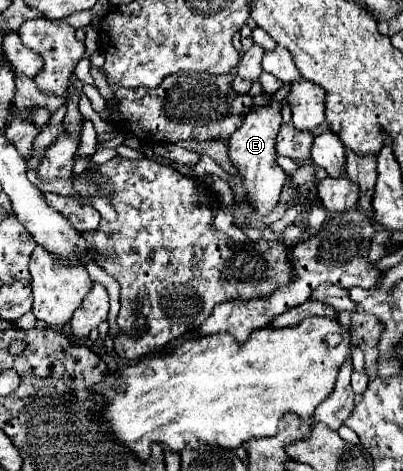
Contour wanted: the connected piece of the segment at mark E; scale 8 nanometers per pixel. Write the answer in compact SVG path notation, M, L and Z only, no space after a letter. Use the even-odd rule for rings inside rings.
M284 84L278 92L270 94L272 102L268 106L258 106L250 114L246 114L244 120L242 120L242 126L228 140L228 148L230 148L228 154L234 162L234 166L238 168L238 172L242 174L242 178L244 178L248 202L262 214L270 212L276 206L282 184L288 178L286 172L276 164L276 158L278 158L276 138L278 138L278 128L282 126L282 114L280 114L282 104L286 102L290 88L292 88L292 84Z

